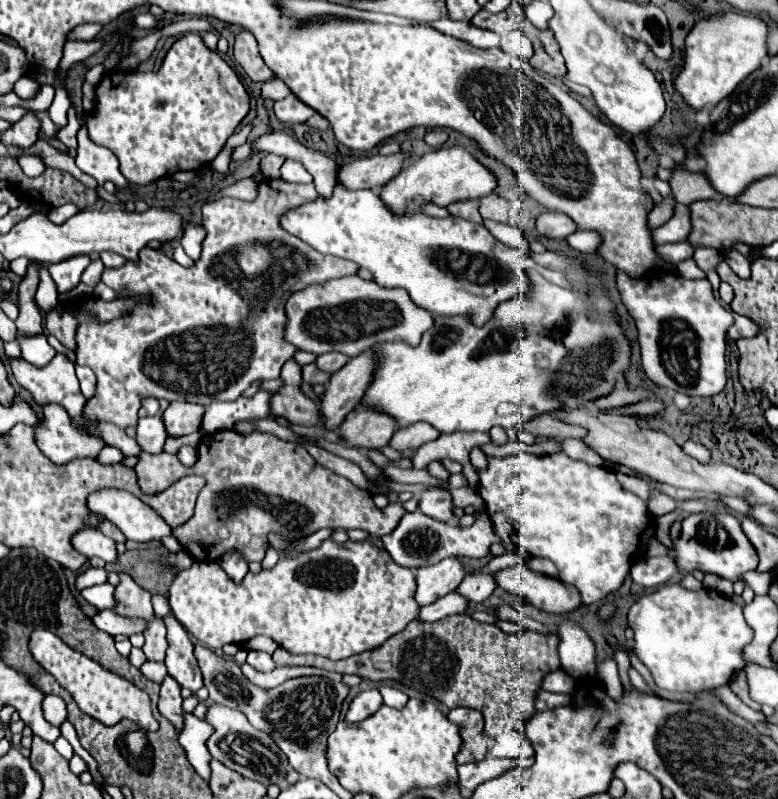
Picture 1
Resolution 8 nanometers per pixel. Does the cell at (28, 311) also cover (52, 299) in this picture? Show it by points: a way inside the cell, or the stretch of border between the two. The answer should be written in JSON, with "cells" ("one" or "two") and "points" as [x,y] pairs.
{"cells":"two","points":[[37,263],[39,284],[36,288],[35,301],[37,301],[38,306]]}

